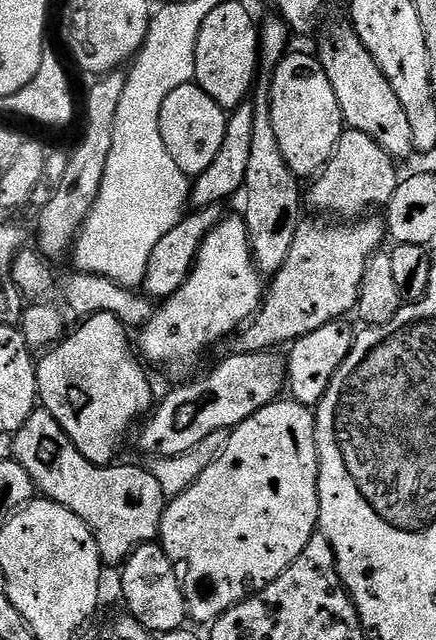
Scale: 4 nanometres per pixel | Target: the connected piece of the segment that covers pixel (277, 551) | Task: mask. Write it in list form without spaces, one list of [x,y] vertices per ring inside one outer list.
[[[278,400],[259,408],[255,416],[243,420],[243,424],[234,426],[227,448],[196,480],[189,485],[177,498],[172,499],[165,507],[165,515],[161,521],[161,533],[159,535],[160,549],[166,558],[180,571],[181,591],[185,594],[185,608],[190,619],[197,622],[212,624],[232,606],[238,606],[247,598],[258,594],[264,586],[270,586],[272,582],[307,548],[313,534],[318,533],[319,527],[319,452],[317,451],[317,416],[310,407],[292,400]]]

